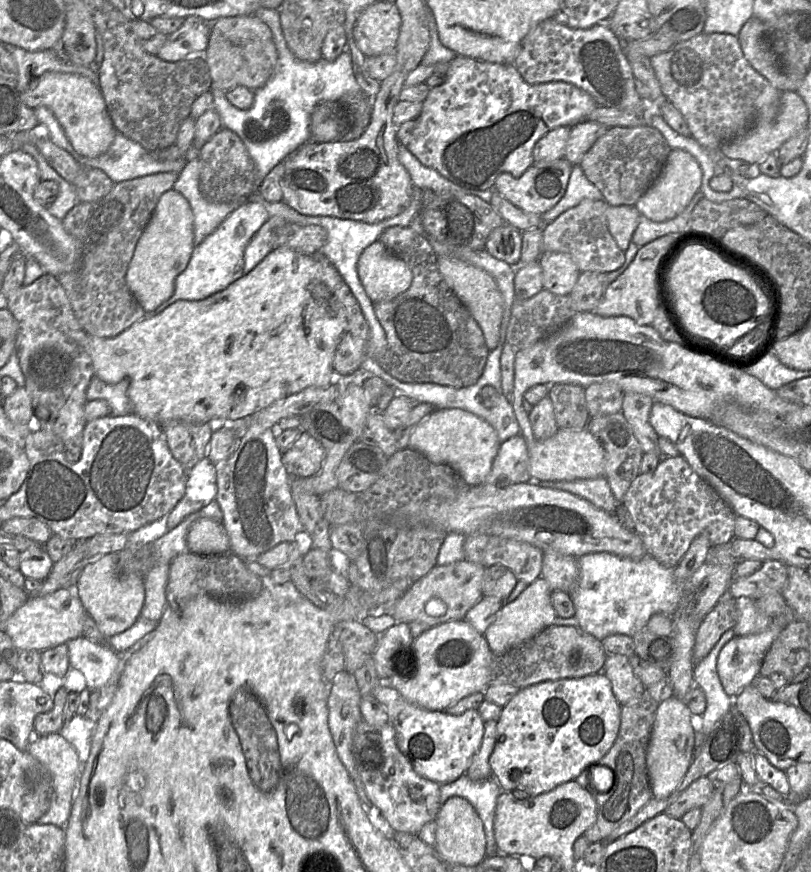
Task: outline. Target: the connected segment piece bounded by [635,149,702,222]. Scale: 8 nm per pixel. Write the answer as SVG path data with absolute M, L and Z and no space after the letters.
M672 149L666 162L652 185L636 202L640 215L653 222L664 222L675 218L687 207L692 197L699 191L702 171L697 160L688 152Z

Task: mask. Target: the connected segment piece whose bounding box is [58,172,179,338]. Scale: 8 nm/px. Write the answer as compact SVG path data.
M160 172L114 183L107 195L95 201L80 201L62 219L63 226L78 244L78 260L75 268L58 276L58 280L66 292L77 321L89 336L115 337L145 317L146 312L126 284L126 274L136 244L160 197L173 188L178 177L179 174L174 172Z

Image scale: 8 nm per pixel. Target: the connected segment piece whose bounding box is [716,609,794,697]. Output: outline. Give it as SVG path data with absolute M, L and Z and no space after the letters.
M788 609L781 616L774 618L765 631L747 636L734 636L723 646L718 655L716 667L720 682L728 696L735 697L745 686L754 682L759 675L765 654L782 629L792 620L794 620L792 611Z

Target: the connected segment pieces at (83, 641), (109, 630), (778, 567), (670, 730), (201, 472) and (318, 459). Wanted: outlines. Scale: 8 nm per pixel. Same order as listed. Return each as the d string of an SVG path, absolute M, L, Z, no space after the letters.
M85 636L74 638L66 644L69 665L84 675L89 689L100 689L112 681L120 654L107 644L94 642Z
M117 553L100 556L84 567L76 582L76 594L106 639L129 629L141 616L145 601L143 579L135 573L120 573Z
M765 561L752 575L733 578L727 595L737 599L748 597L756 600L771 593L781 593L787 582L787 566L781 561Z
M675 696L661 702L646 753L646 766L652 797L663 799L681 783L695 755L695 719L685 702Z
M204 457L188 472L185 494L182 499L202 502L204 507L211 501L216 501L216 494L216 465L208 457Z
M302 430L301 435L283 450L283 464L292 477L311 477L319 473L325 459L323 445Z

